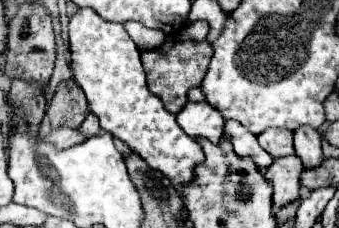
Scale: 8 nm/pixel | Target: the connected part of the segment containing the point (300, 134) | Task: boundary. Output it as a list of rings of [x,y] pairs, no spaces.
[[[308,125],[298,127],[294,131],[294,149],[296,155],[302,159],[304,167],[316,167],[322,163],[322,147],[320,147],[322,135],[318,129],[312,129]]]

